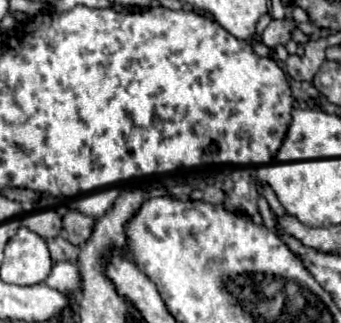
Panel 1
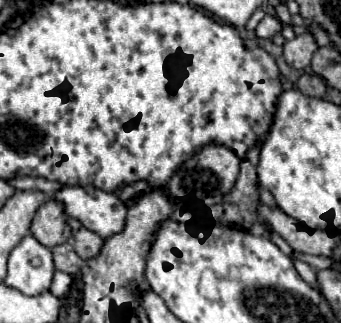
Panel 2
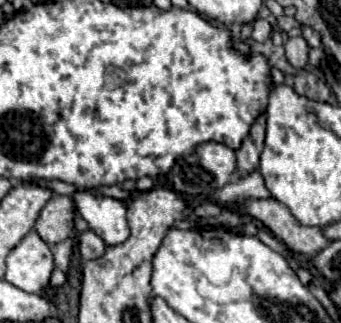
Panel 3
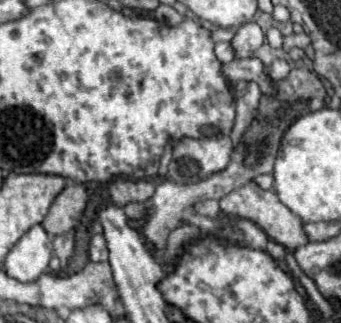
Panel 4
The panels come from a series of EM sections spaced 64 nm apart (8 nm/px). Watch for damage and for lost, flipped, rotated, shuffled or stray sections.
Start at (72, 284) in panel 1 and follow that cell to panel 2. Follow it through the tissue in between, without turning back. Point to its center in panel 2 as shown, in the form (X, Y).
(60, 288)

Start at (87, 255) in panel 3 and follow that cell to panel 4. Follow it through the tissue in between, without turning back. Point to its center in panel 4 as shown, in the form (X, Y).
(98, 252)

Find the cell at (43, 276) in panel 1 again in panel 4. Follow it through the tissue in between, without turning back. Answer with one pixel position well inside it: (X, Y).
(29, 260)

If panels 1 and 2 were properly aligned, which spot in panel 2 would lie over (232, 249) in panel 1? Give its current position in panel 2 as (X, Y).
(235, 259)

